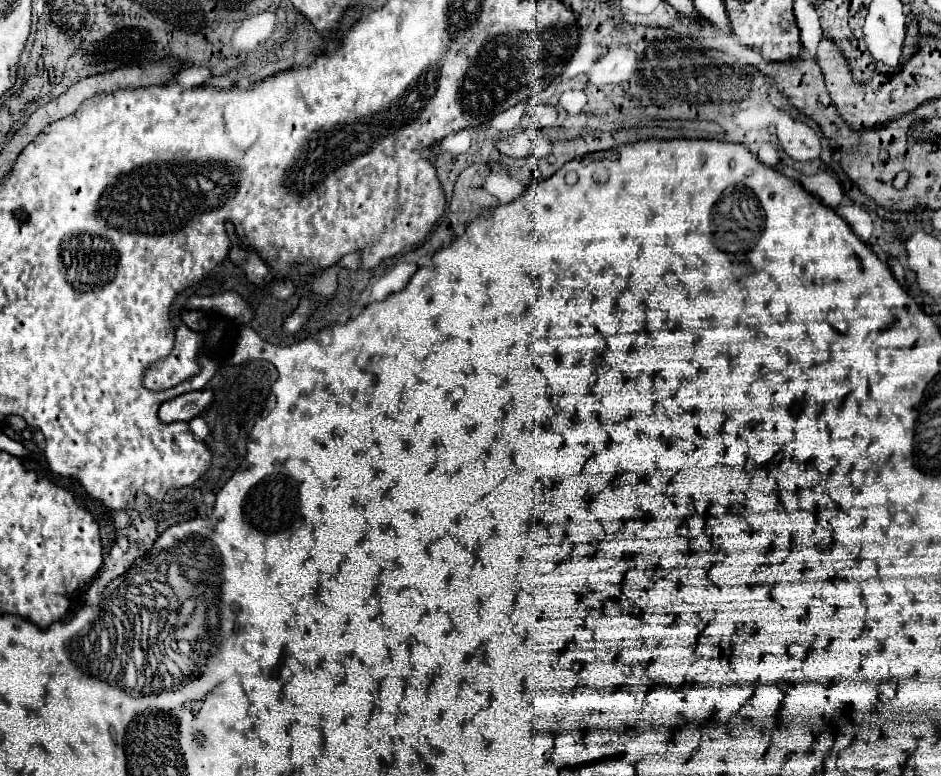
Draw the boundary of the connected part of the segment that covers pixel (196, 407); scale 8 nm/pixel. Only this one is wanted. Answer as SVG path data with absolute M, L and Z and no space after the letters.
M198 390L198 392L188 392L182 394L178 398L172 398L168 402L164 402L160 406L160 420L162 422L176 422L176 420L184 420L190 422L192 418L200 416L202 412L208 410L208 406L214 400L214 392L212 390Z

